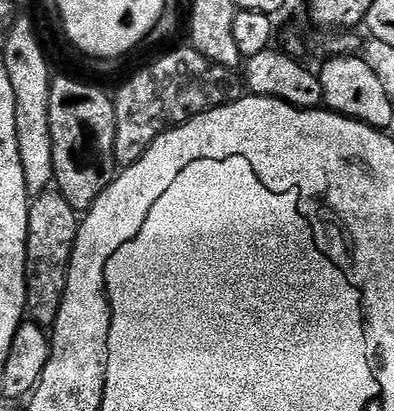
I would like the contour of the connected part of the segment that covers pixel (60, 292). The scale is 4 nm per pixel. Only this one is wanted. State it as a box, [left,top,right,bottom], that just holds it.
[26,189,80,327]

